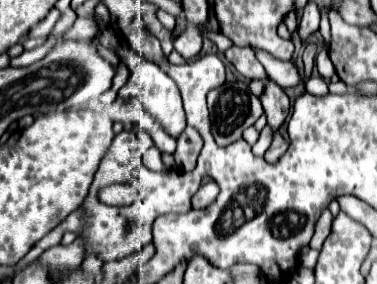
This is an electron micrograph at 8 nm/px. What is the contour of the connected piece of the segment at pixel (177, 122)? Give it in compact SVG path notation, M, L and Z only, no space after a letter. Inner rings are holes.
M126 46L120 48L120 58L124 60L124 64L130 70L130 76L128 76L126 84L120 88L120 96L122 98L138 98L138 100L142 100L142 104L146 106L146 110L150 112L150 116L164 128L164 132L170 134L172 138L178 138L184 132L184 128L186 128L186 118L184 118L182 98L180 98L178 86L164 72L160 72L160 68L156 64L152 64L150 60L142 58L140 54L132 52Z

